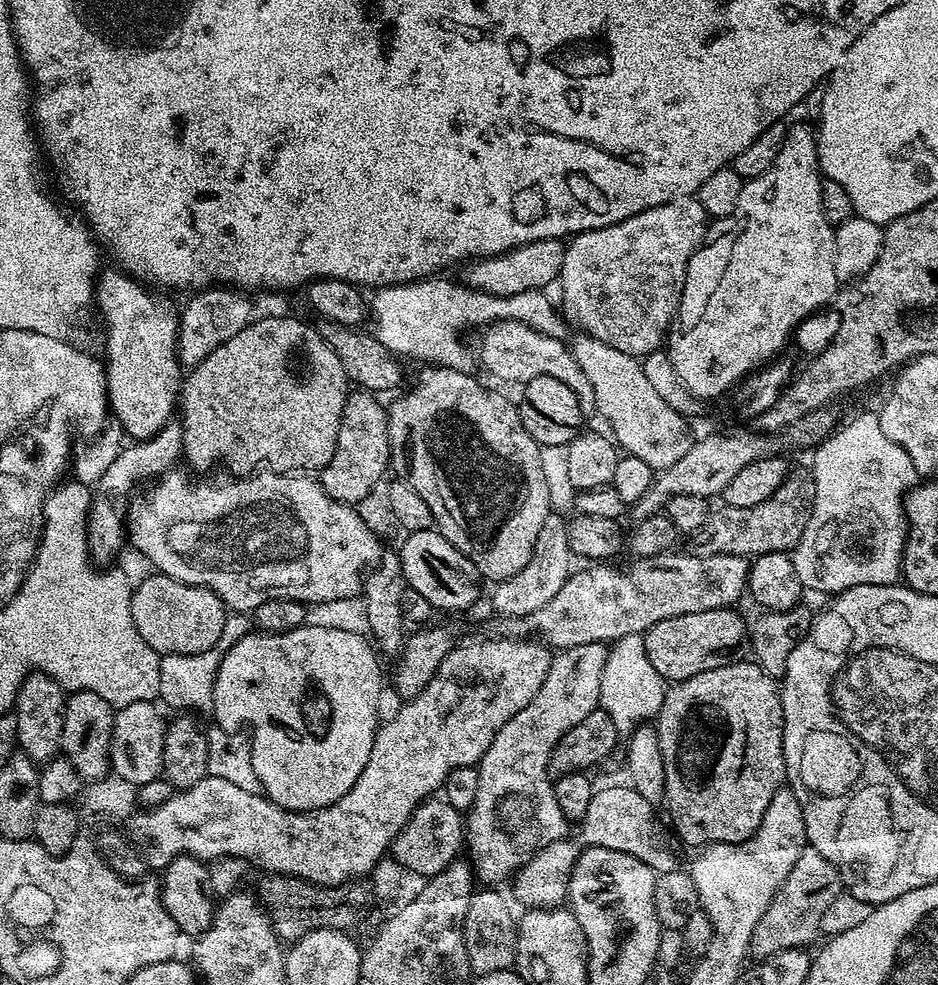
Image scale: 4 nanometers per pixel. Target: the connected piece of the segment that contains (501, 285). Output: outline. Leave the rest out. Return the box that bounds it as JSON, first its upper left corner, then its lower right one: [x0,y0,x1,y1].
[463,239,566,296]

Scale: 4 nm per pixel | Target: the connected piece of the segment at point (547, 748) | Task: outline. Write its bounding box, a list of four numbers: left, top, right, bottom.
[466,644,608,880]

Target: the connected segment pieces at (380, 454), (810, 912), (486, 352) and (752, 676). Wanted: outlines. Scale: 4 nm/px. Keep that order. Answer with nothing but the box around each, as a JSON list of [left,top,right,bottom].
[[318,390,392,506],[751,847,842,957],[478,320,597,418],[654,660,786,849]]

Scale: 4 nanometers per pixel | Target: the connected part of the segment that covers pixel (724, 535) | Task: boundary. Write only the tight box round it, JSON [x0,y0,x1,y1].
[695,471,814,558]

